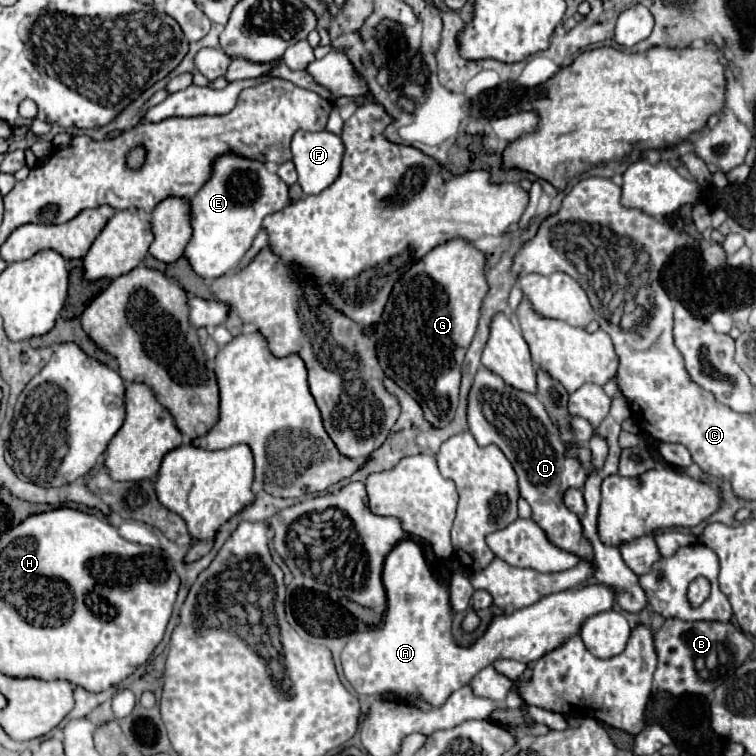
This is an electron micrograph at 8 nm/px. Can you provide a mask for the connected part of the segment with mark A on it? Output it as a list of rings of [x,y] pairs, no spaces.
[[[404,539],[402,543],[390,551],[382,571],[388,595],[384,625],[350,635],[350,641],[342,649],[344,675],[356,693],[362,695],[392,693],[400,699],[418,695],[418,699],[434,709],[442,707],[454,691],[468,685],[494,659],[538,661],[570,637],[580,635],[580,627],[588,617],[612,609],[616,601],[614,589],[602,583],[554,593],[512,615],[494,617],[486,633],[472,647],[464,649],[452,641],[452,609],[446,587],[432,575],[422,547],[414,545],[414,539]]]

